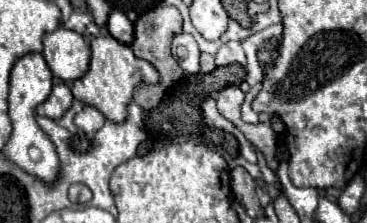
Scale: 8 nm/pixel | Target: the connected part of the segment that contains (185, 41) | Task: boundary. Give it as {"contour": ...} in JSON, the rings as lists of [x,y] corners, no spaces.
{"contour":[[[188,33],[176,35],[174,43],[172,43],[172,55],[176,57],[176,61],[184,69],[184,73],[190,73],[190,75],[200,73],[200,63],[198,63],[200,49],[192,35],[188,35]]]}

